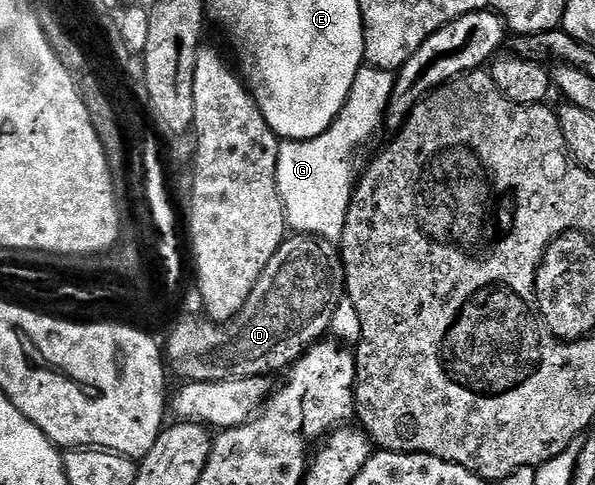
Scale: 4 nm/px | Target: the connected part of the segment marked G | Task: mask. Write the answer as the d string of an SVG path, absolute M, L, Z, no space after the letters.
M363 66L356 74L356 82L352 82L352 90L340 110L340 114L332 122L324 134L311 140L291 140L283 143L278 149L278 193L286 211L289 227L295 233L317 236L331 242L341 241L346 211L350 205L350 194L356 183L356 172L350 165L354 151L377 130L383 123L386 107L390 105L390 95L394 89L395 73L385 72L379 68Z

